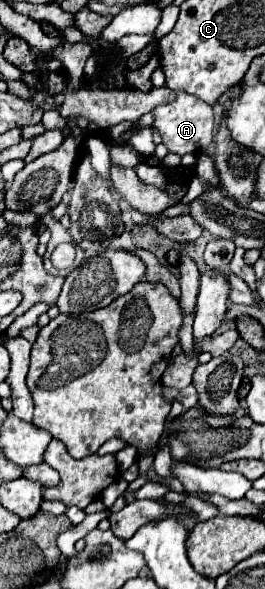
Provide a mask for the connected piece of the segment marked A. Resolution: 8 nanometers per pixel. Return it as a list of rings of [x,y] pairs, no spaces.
[[[174,92],[174,94],[176,94],[176,98],[172,102],[156,106],[152,110],[152,114],[154,114],[152,128],[160,132],[162,142],[170,152],[174,152],[178,156],[184,156],[188,152],[200,152],[214,138],[214,132],[212,132],[212,128],[214,128],[212,106],[206,104],[204,100],[198,100],[198,96],[190,96],[188,92]]]

